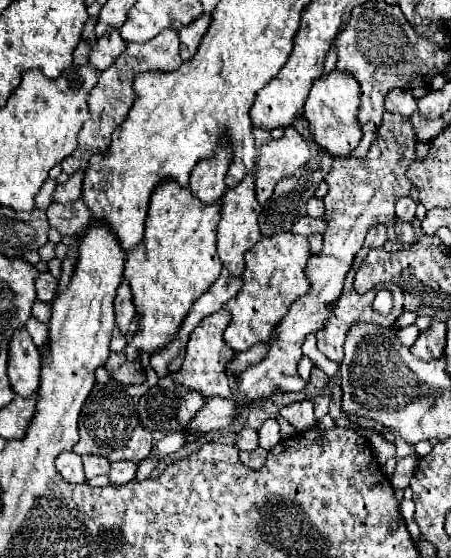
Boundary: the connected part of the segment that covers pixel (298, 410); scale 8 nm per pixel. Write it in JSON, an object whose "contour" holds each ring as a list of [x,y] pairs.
{"contour":[[[301,400],[301,402],[293,402],[285,408],[281,408],[279,412],[289,424],[293,424],[299,432],[301,430],[307,430],[307,428],[313,428],[317,422],[315,422],[315,416],[313,416],[313,402],[311,400]]]}

